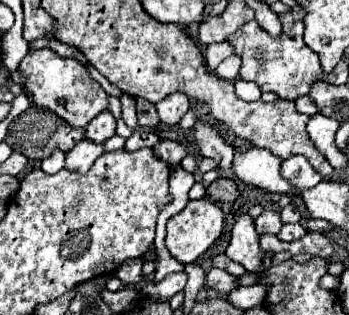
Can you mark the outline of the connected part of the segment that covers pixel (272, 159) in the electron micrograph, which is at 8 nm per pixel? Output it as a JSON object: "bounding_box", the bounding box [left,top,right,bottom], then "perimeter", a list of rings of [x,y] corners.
{"bounding_box":[233,147,295,195],"perimeter":[[[251,147],[249,151],[237,151],[233,159],[233,173],[249,185],[261,187],[271,193],[295,195],[295,189],[285,183],[279,173],[281,159],[271,151],[261,147]]]}

